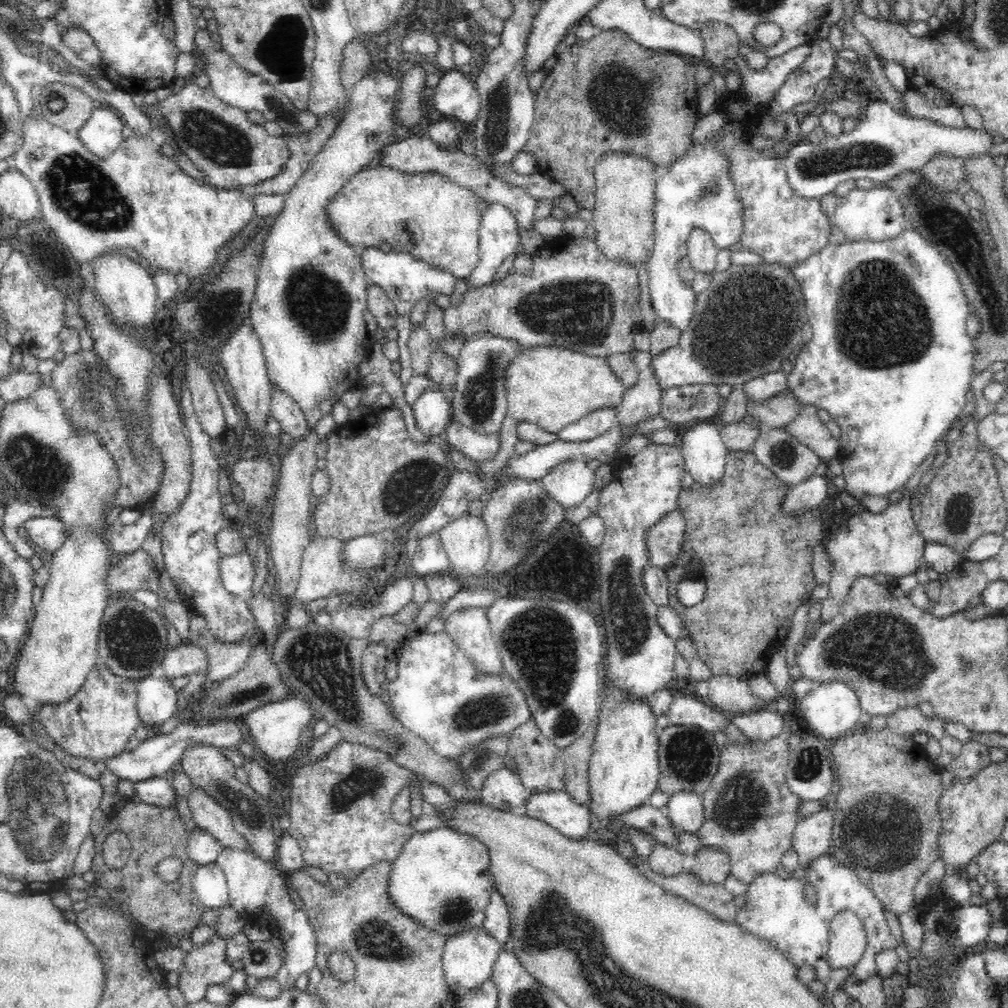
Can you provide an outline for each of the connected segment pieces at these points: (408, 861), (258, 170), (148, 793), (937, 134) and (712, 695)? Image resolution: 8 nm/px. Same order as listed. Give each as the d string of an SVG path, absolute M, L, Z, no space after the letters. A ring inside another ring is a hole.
M443 826L426 832L412 832L391 863L389 879L386 881L389 899L397 911L404 913L413 922L416 920L418 924L436 930L434 934L441 935L446 940L462 931L483 926L485 912L495 888L493 877L489 874L489 852L480 840Z
M188 81L180 92L172 93L155 105L172 136L176 136L175 146L198 170L205 172L208 186L228 190L237 186L252 187L280 174L289 159L284 137L268 135L263 126L248 119L244 109L227 105L215 96L210 87L200 87Z
M160 775L133 784L134 792L148 804L162 808L175 807L179 802L178 792L172 787L168 775Z
M875 101L871 102L862 114L862 120L856 125L856 128L852 132L844 132L837 134L836 136L828 135L821 143L814 144L802 140L801 142L796 142L794 146L788 151L788 156L783 159L785 164L785 169L787 172L787 179L789 180L790 186L793 188L793 191L800 196L801 199L821 199L822 196L830 194L830 192L835 192L835 188L844 181L856 181L859 178L864 178L874 182L874 184L887 184L887 182L902 174L904 171L920 171L921 168L929 161L929 158L933 156L934 153L946 153L955 157L960 157L964 160L966 157L973 157L977 154L991 155L990 148L994 144L993 138L989 133L983 131L969 131L967 127L964 128L950 128L949 126L942 126L941 124L936 124L931 120L926 120L925 118L914 118L906 116L896 112L896 109L892 105L888 104L886 101Z
M712 675L705 701L714 709L729 715L757 711L766 703L750 692L746 679L730 675Z

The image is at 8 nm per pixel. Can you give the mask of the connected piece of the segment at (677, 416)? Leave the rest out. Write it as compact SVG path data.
M689 384L662 391L660 414L675 429L692 420L715 420L720 408L715 384Z

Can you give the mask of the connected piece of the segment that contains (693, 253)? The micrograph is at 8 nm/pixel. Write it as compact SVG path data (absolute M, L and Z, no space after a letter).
M696 228L688 236L687 256L697 272L712 274L715 272L718 250L713 238L700 228Z

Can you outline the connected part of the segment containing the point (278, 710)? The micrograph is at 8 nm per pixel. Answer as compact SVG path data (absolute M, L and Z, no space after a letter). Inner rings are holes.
M290 694L288 698L282 698L278 702L264 704L257 710L246 715L244 722L250 730L250 736L254 738L254 746L258 746L260 754L266 756L266 762L286 762L294 756L300 744L300 734L306 728L314 713L308 701L301 696Z

